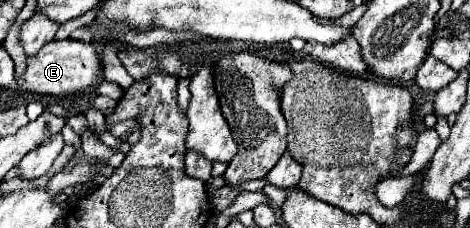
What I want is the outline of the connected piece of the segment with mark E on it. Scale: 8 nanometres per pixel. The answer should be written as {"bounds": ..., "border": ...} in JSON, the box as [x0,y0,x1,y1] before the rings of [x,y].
{"bounds":[16,39,100,95],"border":[[[62,39],[62,41],[50,41],[46,43],[36,55],[26,55],[26,71],[22,77],[16,77],[18,89],[32,91],[32,93],[46,93],[46,95],[64,95],[64,93],[80,93],[88,89],[98,73],[100,73],[100,61],[96,57],[94,45],[82,43],[76,39]]]}

